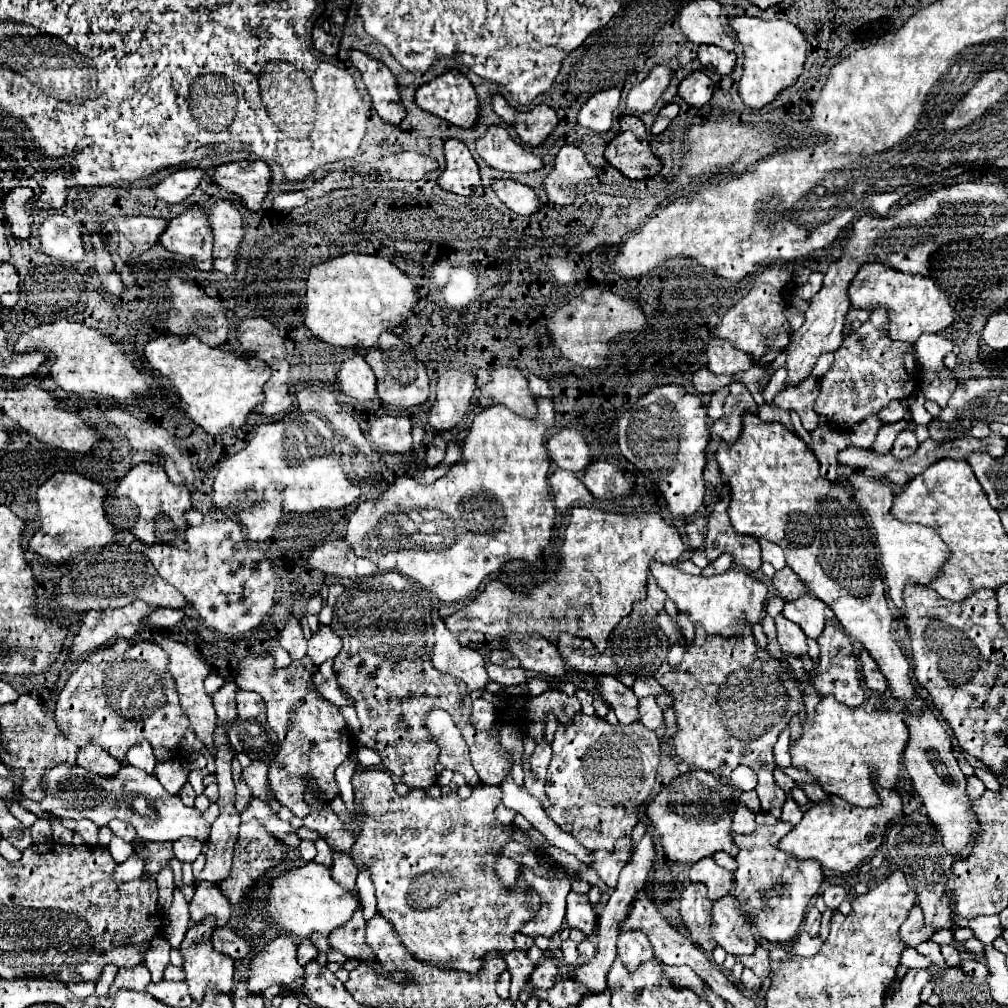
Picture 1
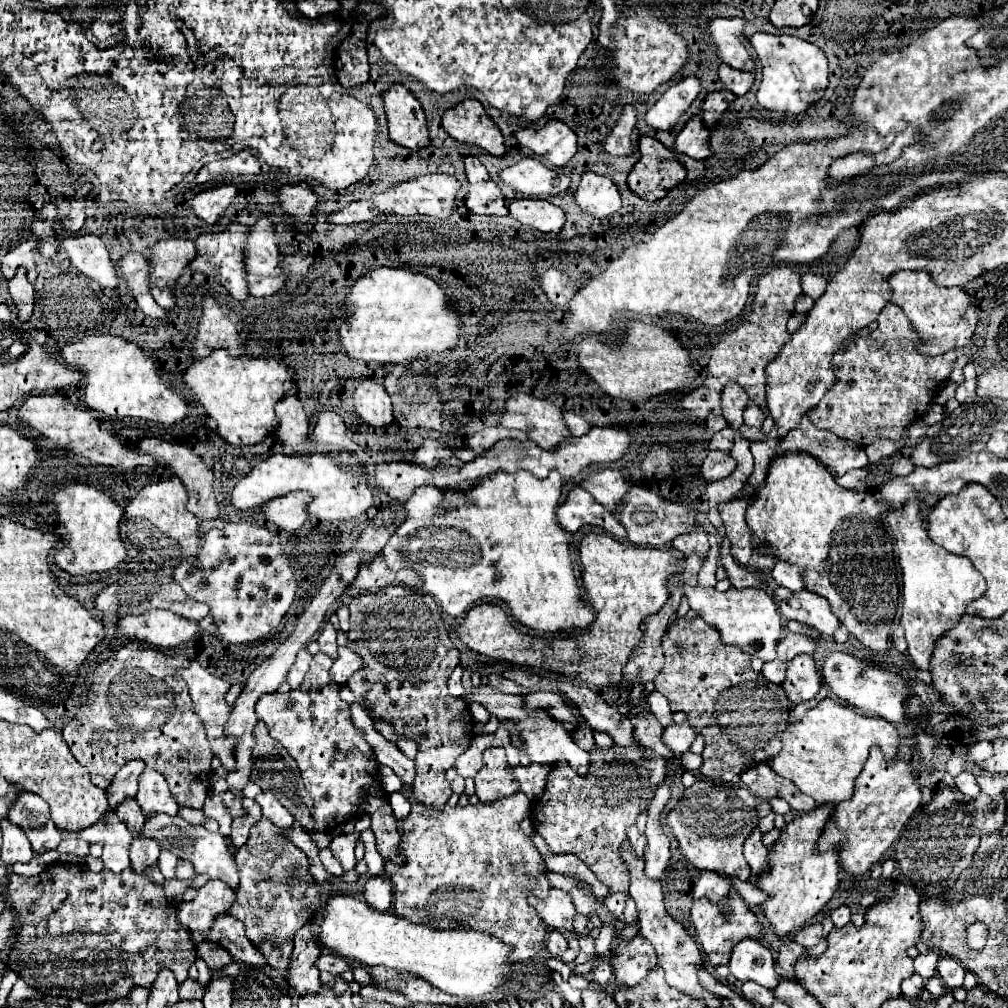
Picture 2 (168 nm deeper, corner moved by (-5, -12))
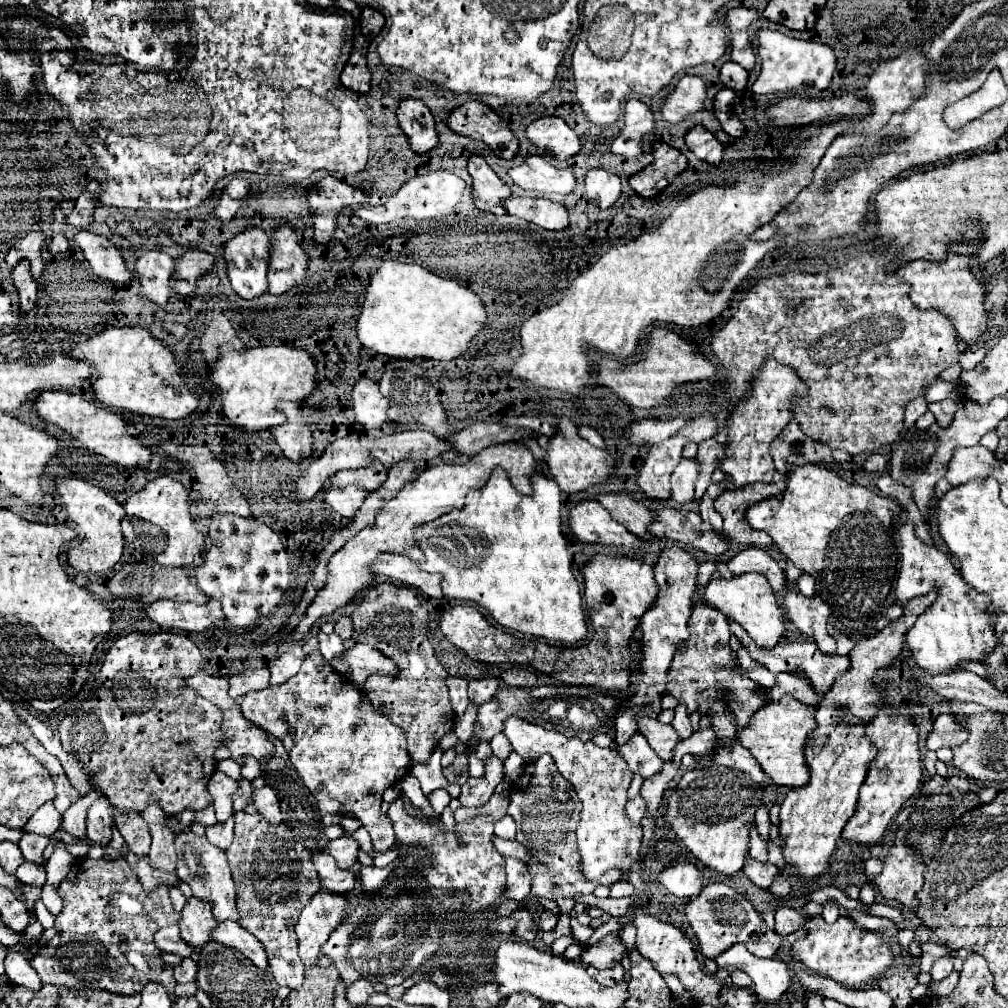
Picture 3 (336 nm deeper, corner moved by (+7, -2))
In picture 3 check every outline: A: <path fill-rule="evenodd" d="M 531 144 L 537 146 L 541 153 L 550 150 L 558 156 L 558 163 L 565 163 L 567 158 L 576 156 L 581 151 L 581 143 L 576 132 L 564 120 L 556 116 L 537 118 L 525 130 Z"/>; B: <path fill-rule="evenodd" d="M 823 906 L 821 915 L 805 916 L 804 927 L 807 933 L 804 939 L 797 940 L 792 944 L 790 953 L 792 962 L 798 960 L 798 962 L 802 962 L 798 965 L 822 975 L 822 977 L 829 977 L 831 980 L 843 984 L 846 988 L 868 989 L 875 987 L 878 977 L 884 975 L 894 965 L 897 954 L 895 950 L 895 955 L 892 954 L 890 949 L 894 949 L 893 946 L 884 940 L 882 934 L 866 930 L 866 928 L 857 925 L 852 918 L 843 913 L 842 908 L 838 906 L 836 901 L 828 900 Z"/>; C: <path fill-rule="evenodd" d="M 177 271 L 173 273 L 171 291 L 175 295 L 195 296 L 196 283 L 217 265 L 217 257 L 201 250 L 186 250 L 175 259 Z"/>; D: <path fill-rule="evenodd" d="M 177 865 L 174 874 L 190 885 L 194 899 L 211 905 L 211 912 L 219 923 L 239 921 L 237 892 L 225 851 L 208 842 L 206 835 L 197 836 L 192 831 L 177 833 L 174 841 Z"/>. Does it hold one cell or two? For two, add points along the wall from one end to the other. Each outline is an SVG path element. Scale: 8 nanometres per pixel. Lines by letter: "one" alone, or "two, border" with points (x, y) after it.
A: one
B: two, border (843, 913), (831, 923), (821, 914)
C: one
D: one

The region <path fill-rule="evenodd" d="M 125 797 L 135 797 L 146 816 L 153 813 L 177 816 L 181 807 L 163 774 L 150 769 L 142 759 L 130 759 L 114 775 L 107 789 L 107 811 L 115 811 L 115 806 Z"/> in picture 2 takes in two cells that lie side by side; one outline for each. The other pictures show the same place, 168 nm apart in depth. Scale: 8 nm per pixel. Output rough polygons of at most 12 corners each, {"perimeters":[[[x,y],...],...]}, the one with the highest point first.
{"perimeters":[[[130,759],[107,789],[108,809],[135,797],[148,765]],[[149,766],[135,798],[146,816],[181,807],[163,774]]]}

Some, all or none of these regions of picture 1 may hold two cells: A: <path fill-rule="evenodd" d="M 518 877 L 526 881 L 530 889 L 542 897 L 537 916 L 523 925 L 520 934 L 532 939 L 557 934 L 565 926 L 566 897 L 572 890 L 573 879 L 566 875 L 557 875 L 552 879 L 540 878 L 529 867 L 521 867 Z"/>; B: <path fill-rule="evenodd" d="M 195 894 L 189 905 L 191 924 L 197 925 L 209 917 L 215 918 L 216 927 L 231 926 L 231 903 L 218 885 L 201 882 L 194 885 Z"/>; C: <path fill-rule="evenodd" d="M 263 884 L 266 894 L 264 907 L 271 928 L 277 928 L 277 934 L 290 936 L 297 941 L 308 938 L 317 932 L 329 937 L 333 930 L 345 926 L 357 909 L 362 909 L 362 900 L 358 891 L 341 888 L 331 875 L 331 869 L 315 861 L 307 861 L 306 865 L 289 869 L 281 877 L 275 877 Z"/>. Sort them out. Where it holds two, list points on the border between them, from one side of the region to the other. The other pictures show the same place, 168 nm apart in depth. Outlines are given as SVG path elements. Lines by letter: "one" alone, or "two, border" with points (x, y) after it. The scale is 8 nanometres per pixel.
A: one
B: one
C: one

